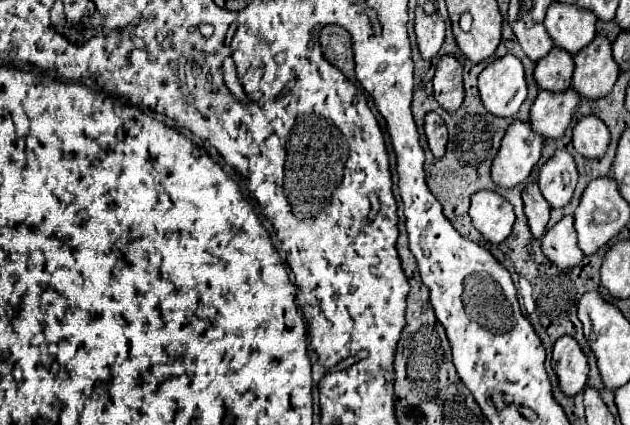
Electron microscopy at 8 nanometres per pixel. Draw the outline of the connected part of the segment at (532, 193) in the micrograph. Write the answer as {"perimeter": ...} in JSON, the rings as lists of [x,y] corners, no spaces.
{"perimeter":[[[528,184],[522,192],[524,210],[528,218],[528,226],[534,238],[542,238],[546,232],[546,224],[550,220],[550,204],[538,190],[538,184]]]}

